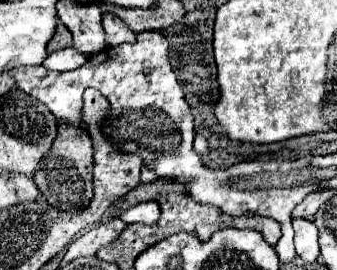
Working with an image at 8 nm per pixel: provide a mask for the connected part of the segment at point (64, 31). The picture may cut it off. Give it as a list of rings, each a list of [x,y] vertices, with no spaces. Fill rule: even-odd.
[[[59,23],[59,31],[55,31],[53,41],[51,41],[51,45],[47,47],[47,51],[53,53],[53,51],[59,51],[59,49],[65,49],[65,47],[71,47],[71,45],[73,45],[73,35],[71,35],[71,31],[69,31],[63,23]]]

